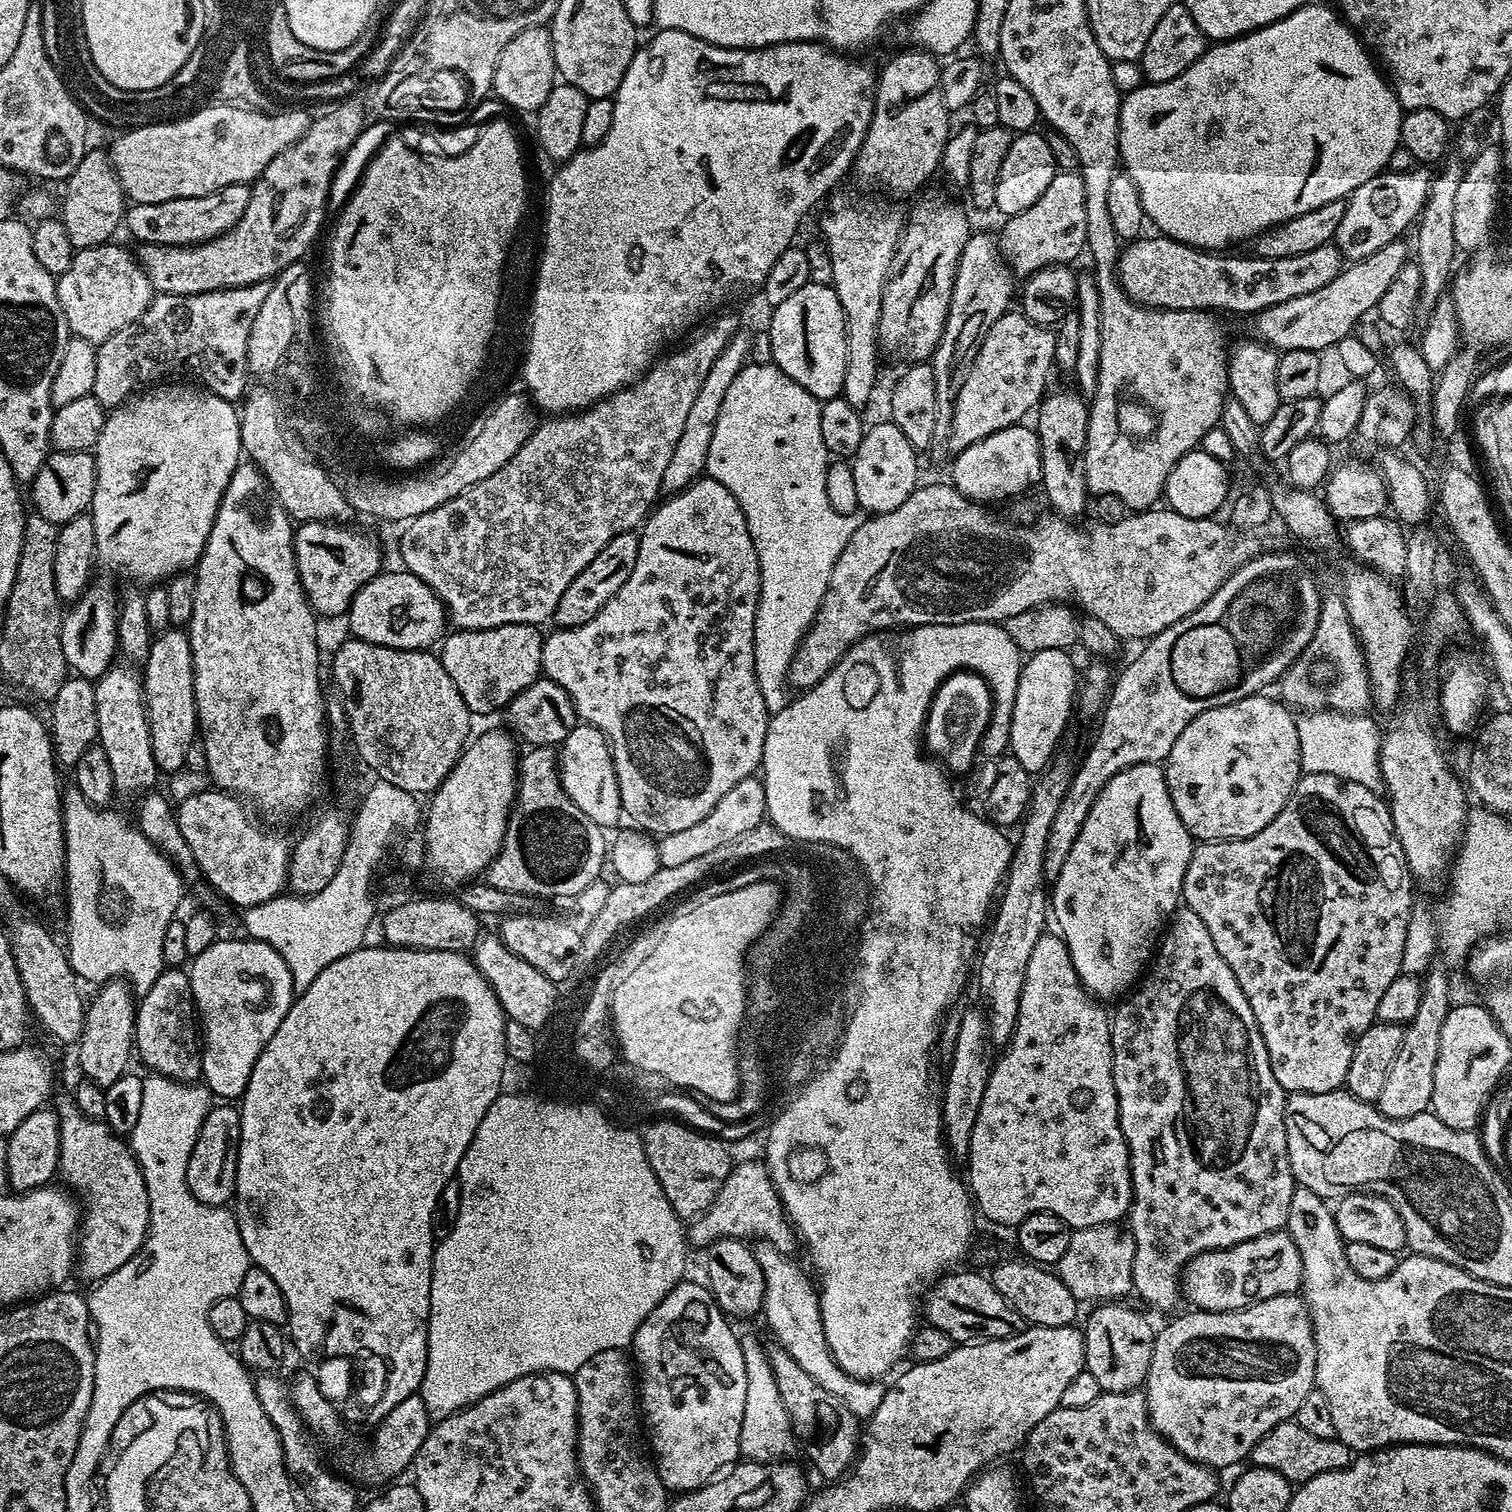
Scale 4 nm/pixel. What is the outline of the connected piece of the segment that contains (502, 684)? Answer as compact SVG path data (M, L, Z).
M507 624L469 632L452 630L443 637L438 648L440 665L454 678L469 712L480 717L507 709L514 697L541 679L544 636L540 631L534 624Z

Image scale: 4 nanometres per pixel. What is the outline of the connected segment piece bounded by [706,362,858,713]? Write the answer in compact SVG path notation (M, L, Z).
M749 362L738 374L738 378L734 378L734 382L730 382L730 390L726 390L726 398L722 398L722 410L718 410L718 422L714 422L714 438L710 438L707 475L713 480L722 482L722 486L726 486L726 490L730 490L730 494L734 494L738 506L742 506L742 514L746 518L746 526L750 530L754 550L758 554L760 601L754 618L754 670L758 678L758 690L762 690L762 698L766 702L769 713L780 712L790 703L789 689L786 687L788 667L792 665L792 659L796 653L796 647L800 645L800 640L816 621L820 603L826 594L826 586L830 582L830 570L834 570L834 562L838 562L838 554L842 554L842 550L846 550L846 542L850 542L858 523L855 515L838 514L838 510L834 510L834 506L830 506L830 498L826 498L826 470L830 463L830 454L826 450L826 442L822 442L820 405L821 401L816 400L814 394L802 390L802 386L798 386L798 382L794 382L794 378L790 378L775 364Z

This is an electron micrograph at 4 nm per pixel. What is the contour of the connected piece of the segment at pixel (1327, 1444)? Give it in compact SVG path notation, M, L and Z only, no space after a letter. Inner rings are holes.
M1294 1422L1274 1426L1274 1430L1270 1430L1270 1434L1263 1436L1254 1446L1250 1457L1251 1463L1255 1467L1269 1468L1282 1474L1282 1478L1286 1478L1292 1486L1302 1485L1318 1474L1348 1468L1353 1459L1352 1448L1346 1446L1341 1440L1317 1438L1314 1434L1302 1430L1302 1426L1298 1426Z

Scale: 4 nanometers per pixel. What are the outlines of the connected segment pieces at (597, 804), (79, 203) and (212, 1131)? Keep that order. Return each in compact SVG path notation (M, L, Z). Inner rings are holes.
M576 723L566 735L564 743L558 748L558 771L560 785L566 794L598 827L612 830L624 816L622 798L618 790L618 778L612 761L612 751L608 749L608 740L592 724Z
M85 151L84 160L78 166L78 170L74 170L74 174L70 174L64 188L64 205L59 205L58 218L66 226L66 234L70 236L70 242L73 249L93 248L99 244L109 243L113 239L112 236L116 232L116 227L121 227L122 221L126 216L126 197L124 187L120 185L120 180L116 176L116 172L112 169L112 161L109 153Z
M228 1102L217 1103L202 1122L198 1142L194 1142L194 1150L190 1150L190 1162L186 1166L186 1186L190 1186L190 1194L194 1194L198 1202L224 1206L235 1197L239 1145L239 1107Z

